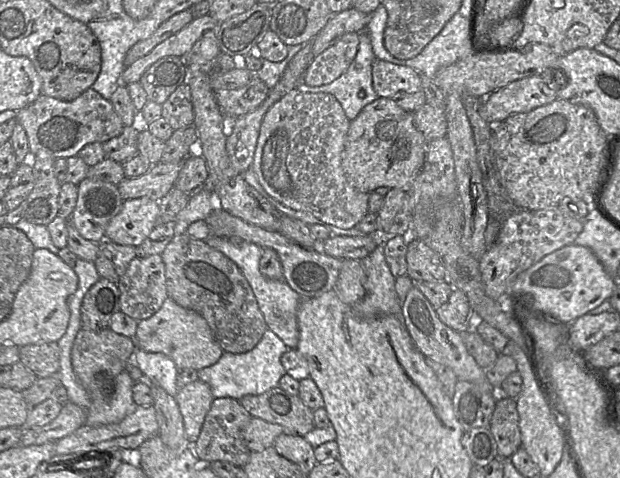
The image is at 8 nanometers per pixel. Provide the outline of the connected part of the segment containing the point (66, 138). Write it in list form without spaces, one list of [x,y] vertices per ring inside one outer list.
[[[92,87],[71,101],[41,94],[35,101],[17,111],[16,121],[24,128],[29,144],[29,157],[69,158],[77,156],[86,145],[104,143],[119,136],[123,122],[110,100],[103,98]]]

